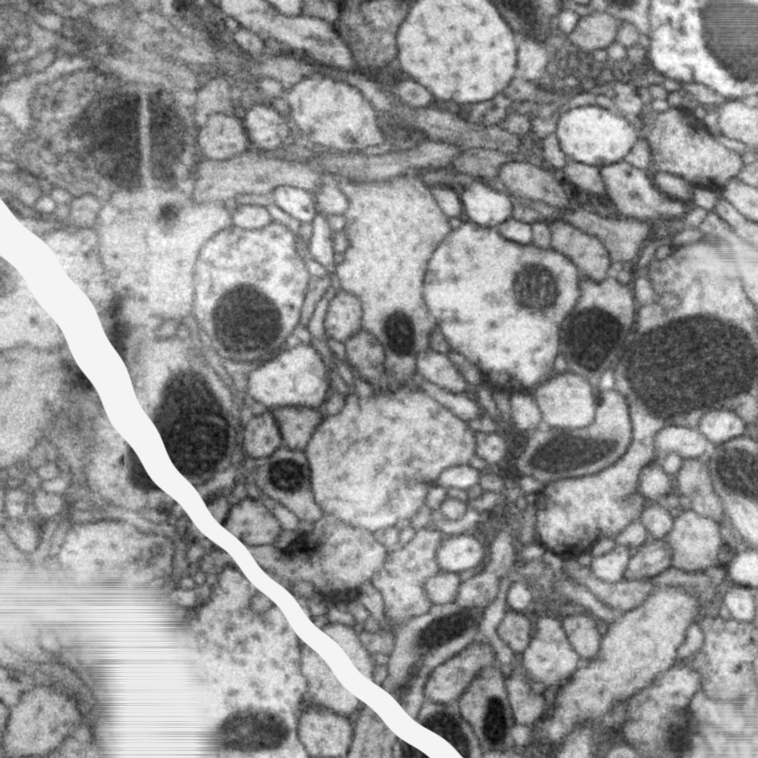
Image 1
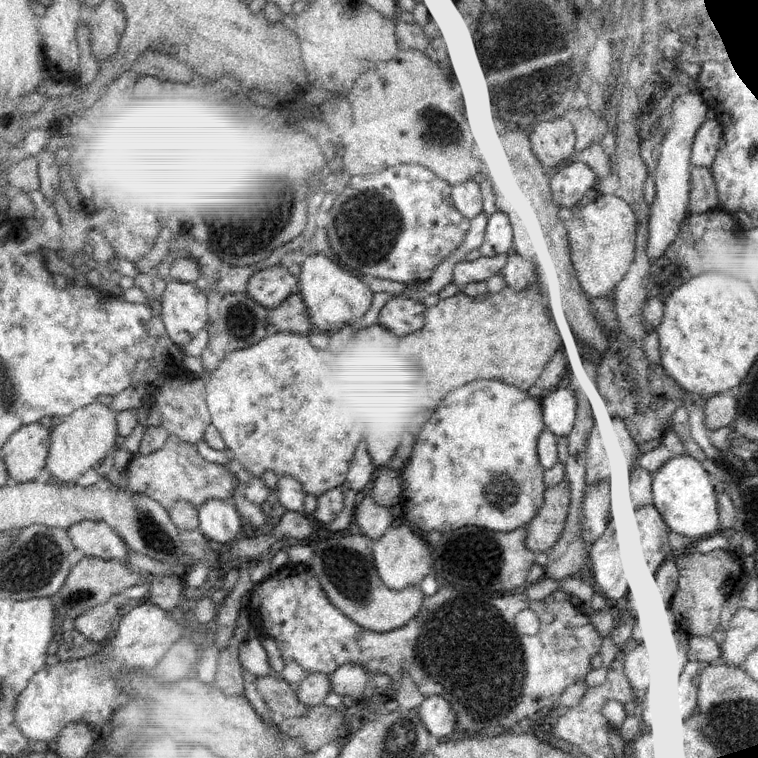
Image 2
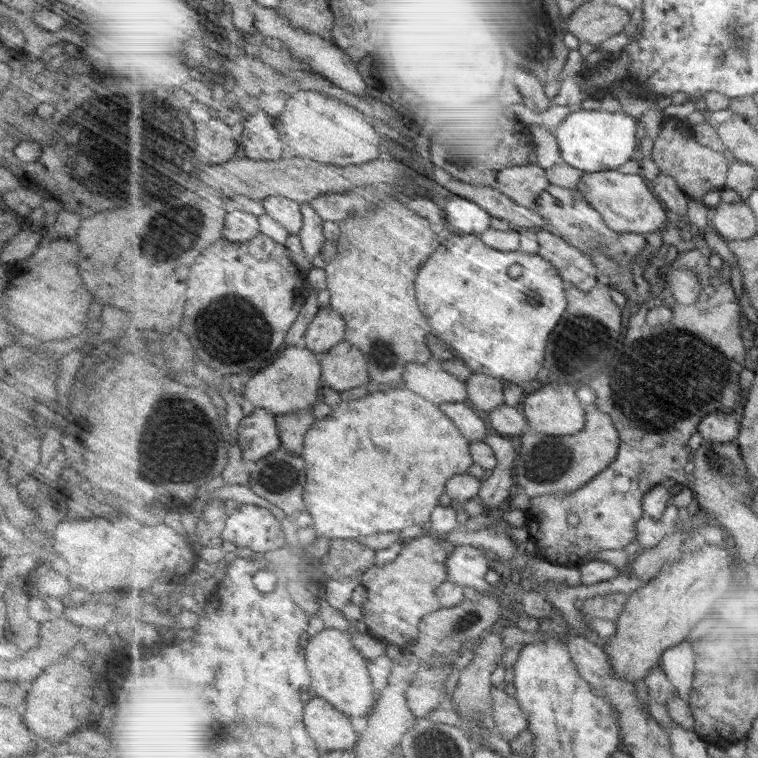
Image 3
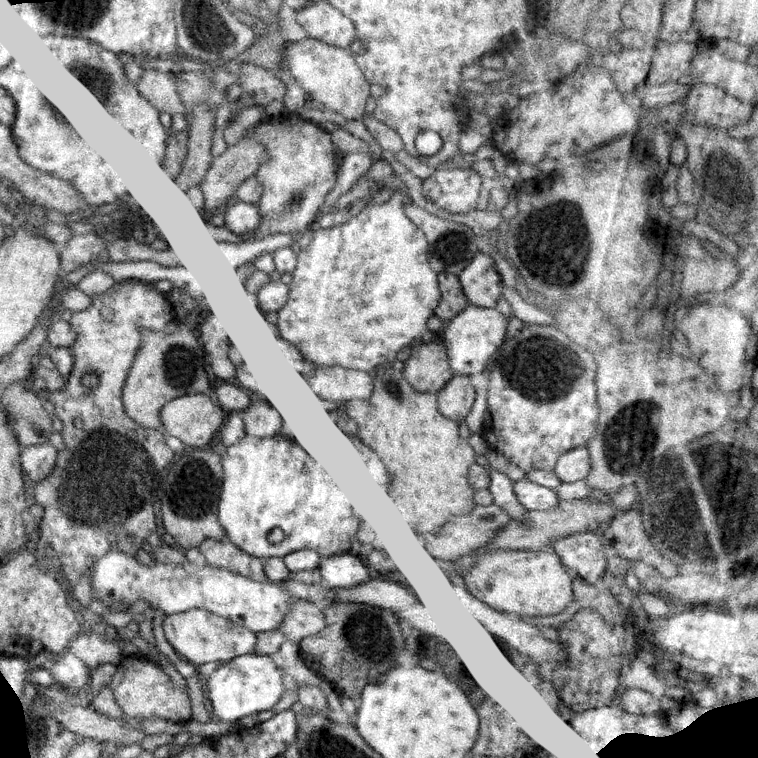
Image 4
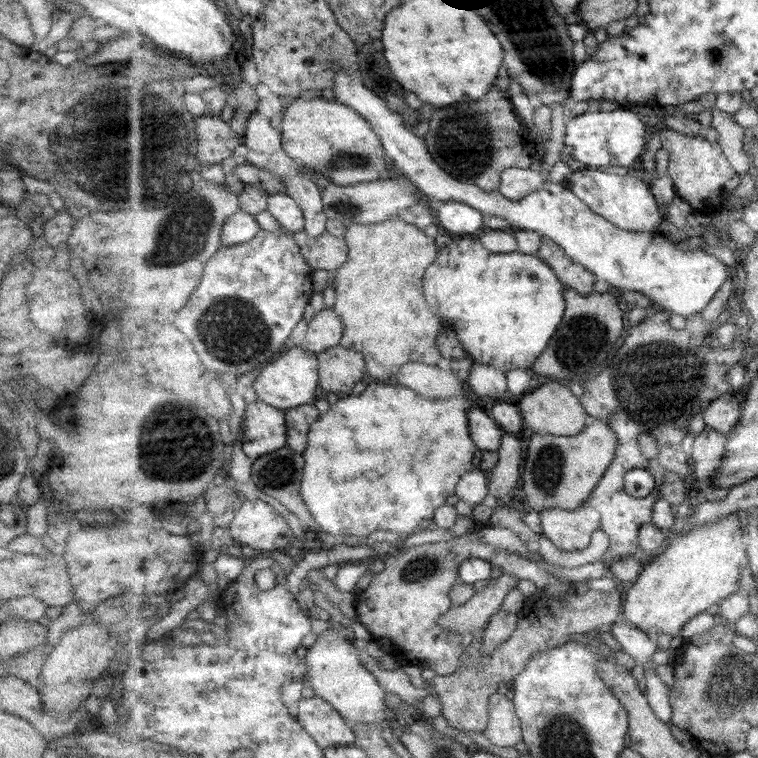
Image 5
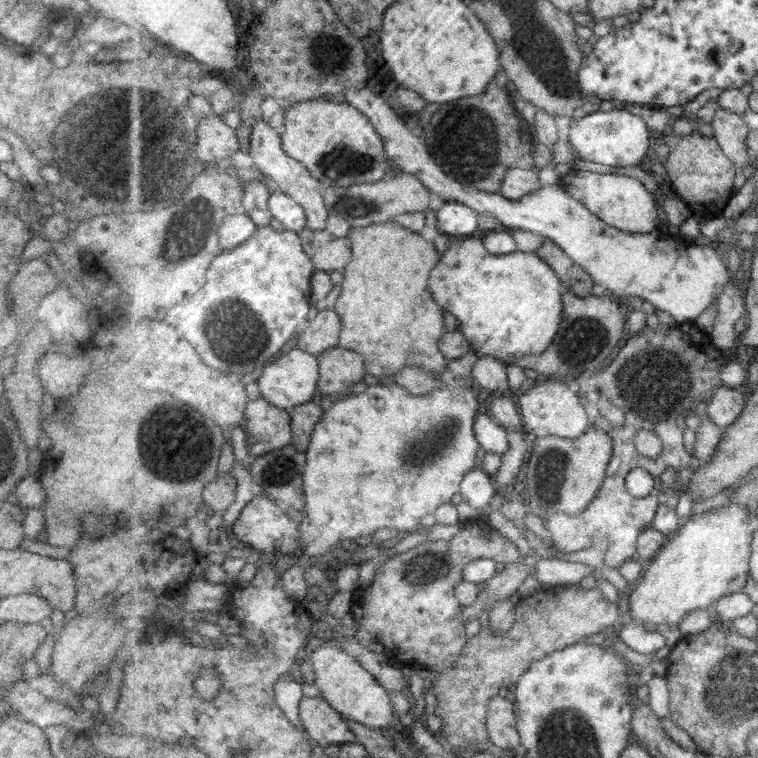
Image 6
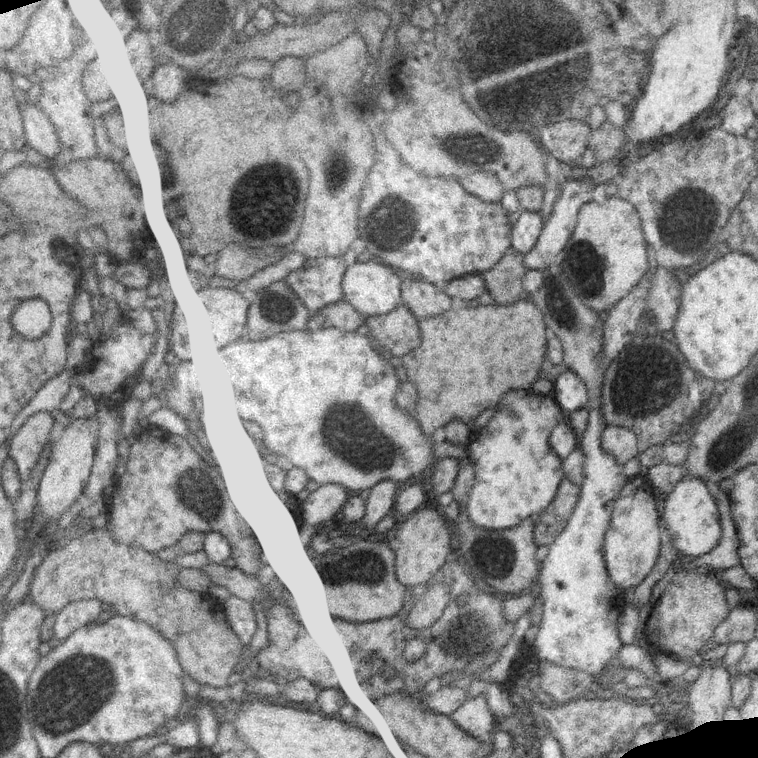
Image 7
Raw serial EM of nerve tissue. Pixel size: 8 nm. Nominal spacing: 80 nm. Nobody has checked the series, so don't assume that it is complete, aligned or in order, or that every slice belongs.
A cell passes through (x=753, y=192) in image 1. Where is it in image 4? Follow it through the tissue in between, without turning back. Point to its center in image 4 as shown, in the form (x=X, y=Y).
(x=93, y=651)

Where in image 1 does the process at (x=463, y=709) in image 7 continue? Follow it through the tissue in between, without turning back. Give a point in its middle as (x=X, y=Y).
(x=720, y=426)

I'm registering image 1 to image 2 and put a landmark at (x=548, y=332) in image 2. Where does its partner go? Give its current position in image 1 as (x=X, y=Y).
(x=403, y=191)

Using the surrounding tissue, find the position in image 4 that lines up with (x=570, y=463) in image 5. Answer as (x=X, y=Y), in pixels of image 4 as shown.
(x=159, y=374)

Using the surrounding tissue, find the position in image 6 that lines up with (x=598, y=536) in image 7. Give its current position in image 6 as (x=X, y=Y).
(x=600, y=234)

